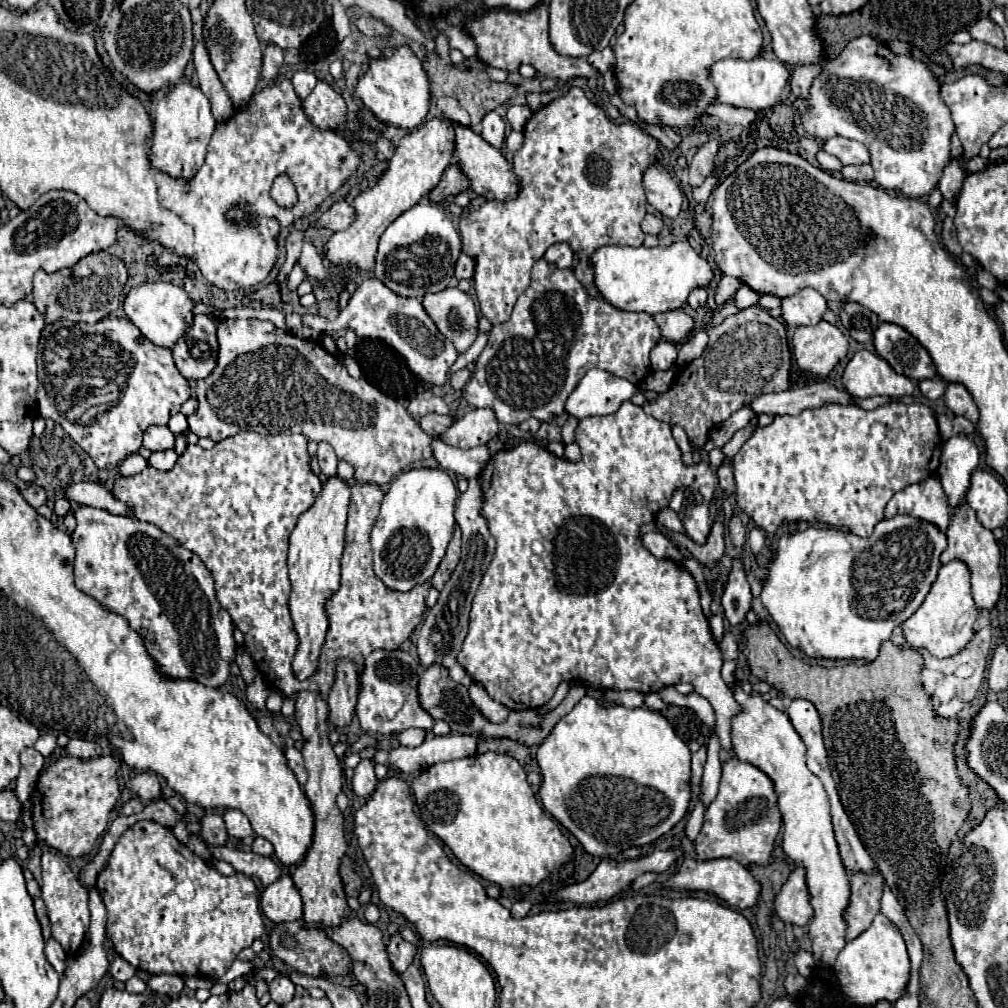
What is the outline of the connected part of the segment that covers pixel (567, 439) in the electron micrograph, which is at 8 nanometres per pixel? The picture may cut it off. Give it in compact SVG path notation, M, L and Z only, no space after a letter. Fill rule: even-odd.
M572 416L564 422L564 426L562 426L562 442L564 442L564 444L572 444L572 442L574 442L576 424L578 424L578 420L572 418Z

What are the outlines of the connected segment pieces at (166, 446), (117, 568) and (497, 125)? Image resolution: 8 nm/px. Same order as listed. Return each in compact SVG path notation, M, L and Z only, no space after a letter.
M150 426L144 434L144 448L150 452L162 452L174 448L174 434L166 426Z
M80 506L76 512L74 512L76 520L78 520L78 526L76 530L72 532L72 542L76 546L76 562L74 562L74 578L76 578L76 586L96 598L100 602L100 606L104 606L106 610L114 612L114 614L120 614L128 620L130 628L134 632L138 632L146 644L160 644L160 648L146 648L148 654L154 658L154 662L158 664L158 672L164 676L164 678L170 678L170 680L196 680L208 688L220 688L228 676L230 676L230 664L234 660L234 654L236 654L236 642L234 642L234 636L232 636L232 618L230 614L220 606L220 602L216 600L216 592L214 592L214 580L210 576L210 572L206 570L206 566L200 562L200 558L196 554L192 554L190 550L186 550L184 546L180 546L174 538L170 538L168 534L164 534L162 530L158 530L154 524L148 524L148 522L140 522L138 518L120 518L120 516L114 516L106 510L98 510L98 508L90 508L90 506Z
M488 112L482 120L480 136L494 148L502 148L504 144L504 120L496 112Z

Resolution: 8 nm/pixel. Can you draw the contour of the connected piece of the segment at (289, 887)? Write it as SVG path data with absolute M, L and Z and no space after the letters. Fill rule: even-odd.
M284 874L278 882L270 884L264 890L264 894L260 896L260 906L264 914L276 924L302 918L302 900L288 874Z

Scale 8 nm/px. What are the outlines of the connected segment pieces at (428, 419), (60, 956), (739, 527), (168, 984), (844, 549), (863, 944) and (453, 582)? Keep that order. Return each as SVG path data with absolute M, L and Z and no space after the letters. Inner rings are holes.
M426 414L426 416L420 416L416 422L426 434L440 436L454 422L454 418L452 416L440 416L440 414Z
M48 938L46 940L46 946L44 946L44 954L46 954L46 960L52 964L52 968L62 974L66 970L66 954L62 950L62 946L54 940L54 938Z
M734 514L730 518L730 522L728 522L728 534L730 534L730 540L732 540L734 548L742 550L742 546L746 542L746 528L744 528L744 524L742 524L742 520L740 520L738 514Z
M152 976L148 982L148 988L164 998L176 998L184 990L184 978L182 976Z
M906 514L878 522L874 534L866 540L840 528L810 526L802 532L780 536L776 554L766 570L760 600L788 644L808 658L874 662L880 644L890 640L892 630L908 620L924 602L942 566L940 554L944 548L944 532L930 522Z
M878 914L868 930L842 948L834 972L842 992L854 1004L872 1006L880 1000L896 1002L904 994L910 976L910 960L900 930L884 914Z
M468 480L470 486L464 494L460 494L456 504L456 522L462 530L462 558L452 572L446 586L440 590L440 598L434 608L430 608L424 616L420 634L418 634L418 660L420 666L432 666L434 662L442 662L446 670L450 670L450 678L458 684L472 684L472 678L466 674L466 670L458 664L458 654L462 650L462 642L468 634L468 622L470 622L470 606L474 600L474 594L478 592L478 586L482 582L482 574L486 574L490 566L490 558L494 556L494 538L486 526L486 518L482 518L482 486L480 482Z

